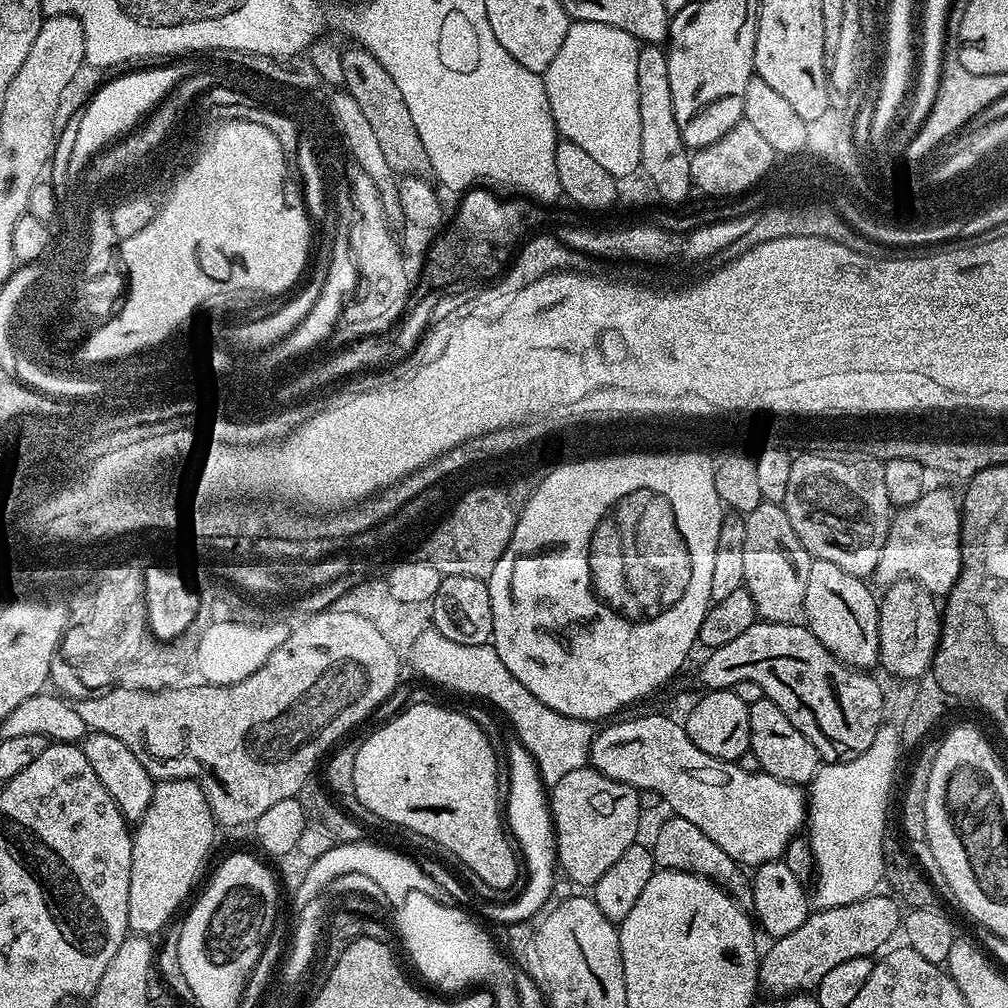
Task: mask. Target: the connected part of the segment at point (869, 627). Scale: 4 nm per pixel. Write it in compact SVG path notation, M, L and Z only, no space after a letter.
M813 559L810 578L806 578L803 619L814 638L830 650L842 663L861 670L875 669L880 663L878 650L878 618L880 606L877 593L867 588L859 576L834 566L834 562Z

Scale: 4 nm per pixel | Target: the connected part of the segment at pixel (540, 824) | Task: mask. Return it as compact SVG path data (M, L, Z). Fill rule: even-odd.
M510 741L508 746L508 776L506 772L506 803L504 816L513 841L526 866L528 882L520 896L508 904L492 904L485 908L485 916L500 924L514 924L529 921L542 904L551 896L554 883L558 880L558 861L556 858L556 833L552 825L550 800L546 785L540 776L536 760L523 743Z

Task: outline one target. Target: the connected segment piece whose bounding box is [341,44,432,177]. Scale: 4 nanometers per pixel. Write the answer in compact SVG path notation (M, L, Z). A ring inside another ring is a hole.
M359 45L344 48L341 53L343 66L343 87L354 98L365 115L366 122L377 135L378 146L381 147L385 161L390 170L398 176L427 177L431 171L429 155L422 140L418 137L417 127L410 115L402 90L394 83L394 78L387 73L386 68L372 54Z

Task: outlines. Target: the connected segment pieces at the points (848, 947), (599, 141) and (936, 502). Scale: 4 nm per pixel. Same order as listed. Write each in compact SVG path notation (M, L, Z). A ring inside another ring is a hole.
M873 894L846 906L813 911L798 930L772 940L768 953L759 957L759 987L763 991L765 988L768 991L765 993L772 998L808 994L820 985L827 972L841 962L863 956L875 957L889 943L887 940L902 928L901 905L891 895L880 895Z
M577 20L569 23L554 62L542 73L556 131L586 150L611 176L640 168L642 127L639 117L638 56L641 41L618 26Z
M932 487L921 494L918 502L899 509L888 526L888 537L878 558L874 580L880 586L893 584L895 580L917 580L933 596L947 597L962 566L961 511L957 497L955 500L946 489Z

